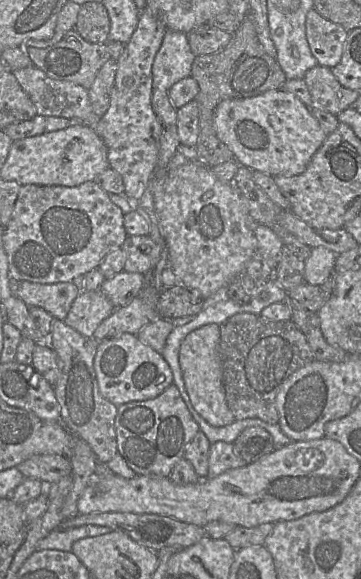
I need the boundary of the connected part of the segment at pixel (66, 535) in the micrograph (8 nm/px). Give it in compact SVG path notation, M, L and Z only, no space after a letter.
M85 525L72 529L55 529L37 544L37 550L54 549L71 552L72 545L77 540L103 535L112 531L109 527Z

